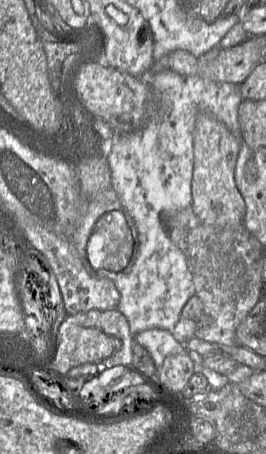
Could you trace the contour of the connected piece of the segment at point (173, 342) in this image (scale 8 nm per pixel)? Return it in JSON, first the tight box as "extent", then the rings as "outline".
{"extent":[134,330,185,370],"outline":[[[144,330],[135,335],[134,339],[148,350],[157,370],[161,367],[165,357],[168,355],[185,352],[185,344],[180,343],[169,330]]]}

